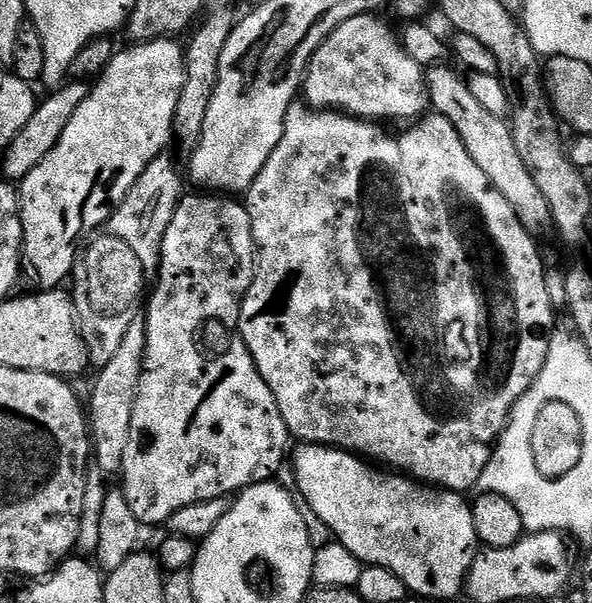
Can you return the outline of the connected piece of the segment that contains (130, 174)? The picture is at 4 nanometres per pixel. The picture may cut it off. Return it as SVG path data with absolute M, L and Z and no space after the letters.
M162 38L156 42L142 42L140 44L128 45L128 50L120 49L111 58L111 63L105 68L105 72L100 74L97 81L90 87L87 99L81 104L81 108L77 108L77 112L73 112L73 120L69 120L69 124L65 124L65 132L61 136L61 140L57 140L57 144L53 148L53 152L49 152L49 156L45 156L45 160L41 160L41 164L37 164L37 168L33 168L33 172L29 172L29 176L25 176L22 182L17 186L17 197L19 200L19 219L21 220L21 228L23 229L23 256L22 261L31 269L31 274L35 277L35 282L40 291L46 292L62 287L63 281L72 277L75 269L75 259L80 253L80 243L86 239L87 235L93 230L99 229L100 226L111 219L115 215L121 203L125 200L125 196L129 192L129 188L133 188L133 184L137 184L137 180L141 176L141 172L145 172L145 168L149 168L149 164L153 159L160 157L164 153L163 150L173 138L173 116L177 112L177 100L181 96L181 84L185 84L185 53L182 45L174 38Z

